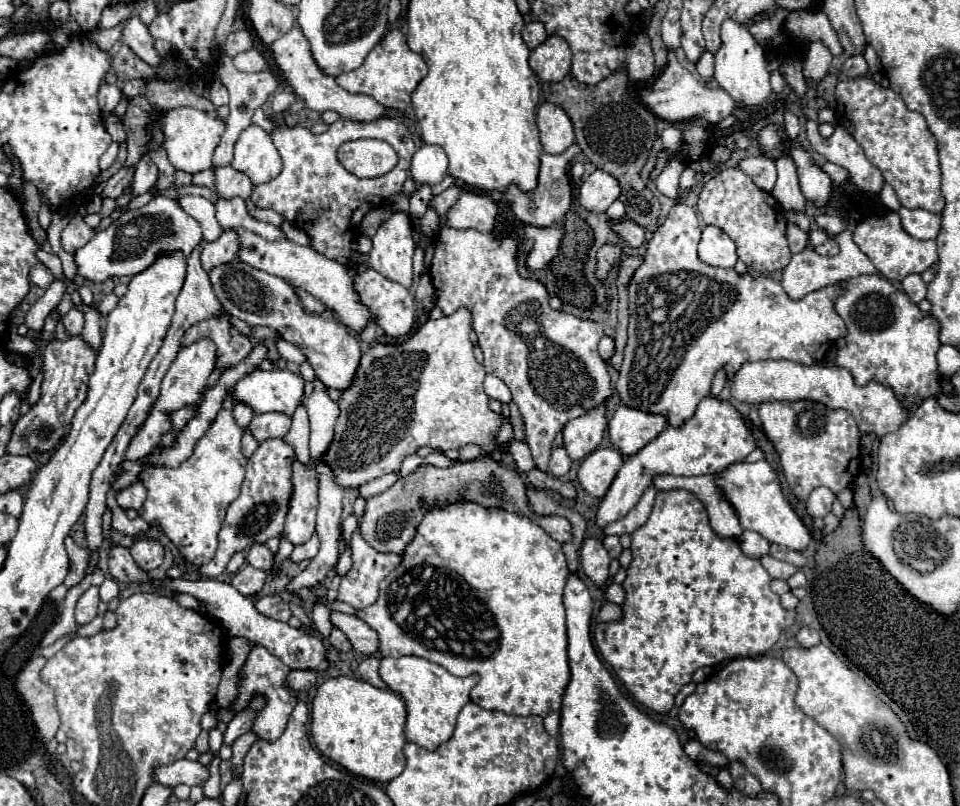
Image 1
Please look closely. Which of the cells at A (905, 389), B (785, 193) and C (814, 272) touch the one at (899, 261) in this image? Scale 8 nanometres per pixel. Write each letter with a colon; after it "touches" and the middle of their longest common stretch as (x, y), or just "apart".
A: touches (887, 278)
B: apart
C: touches (861, 249)

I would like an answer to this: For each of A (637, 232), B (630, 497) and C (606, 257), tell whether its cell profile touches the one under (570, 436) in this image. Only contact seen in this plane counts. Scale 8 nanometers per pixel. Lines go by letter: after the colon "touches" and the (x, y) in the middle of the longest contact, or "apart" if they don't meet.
A: apart
B: apart
C: apart

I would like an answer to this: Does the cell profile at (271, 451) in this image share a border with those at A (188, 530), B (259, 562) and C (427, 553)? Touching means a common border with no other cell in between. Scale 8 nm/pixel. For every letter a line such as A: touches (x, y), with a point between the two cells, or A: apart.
A: touches (225, 514)
B: touches (255, 543)
C: apart

